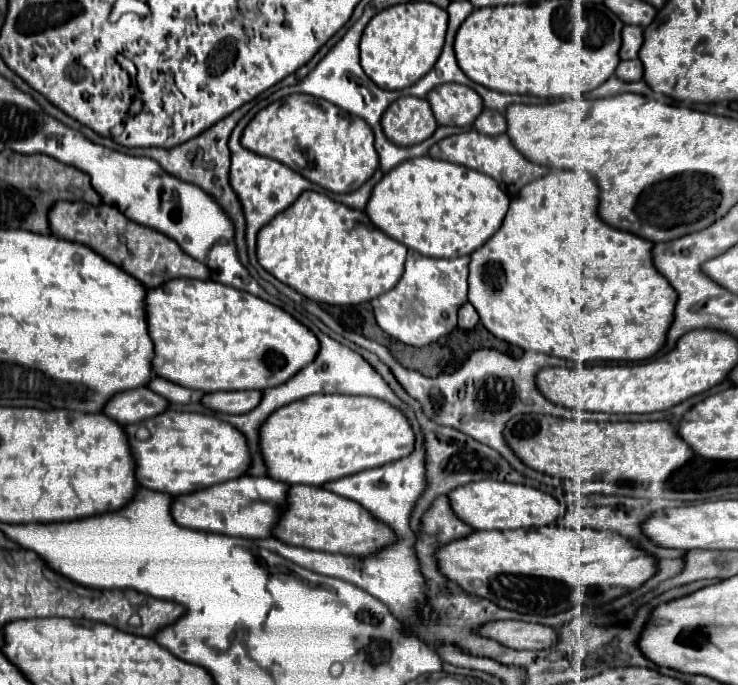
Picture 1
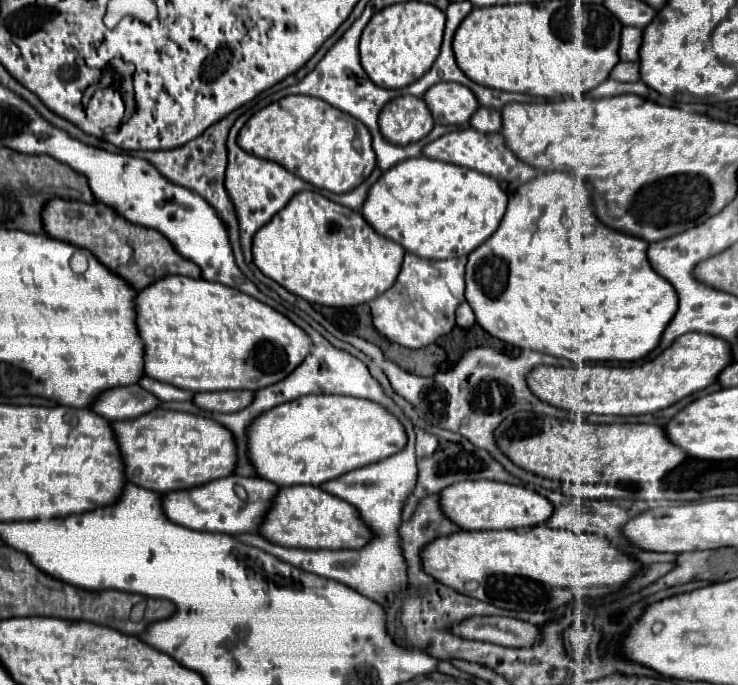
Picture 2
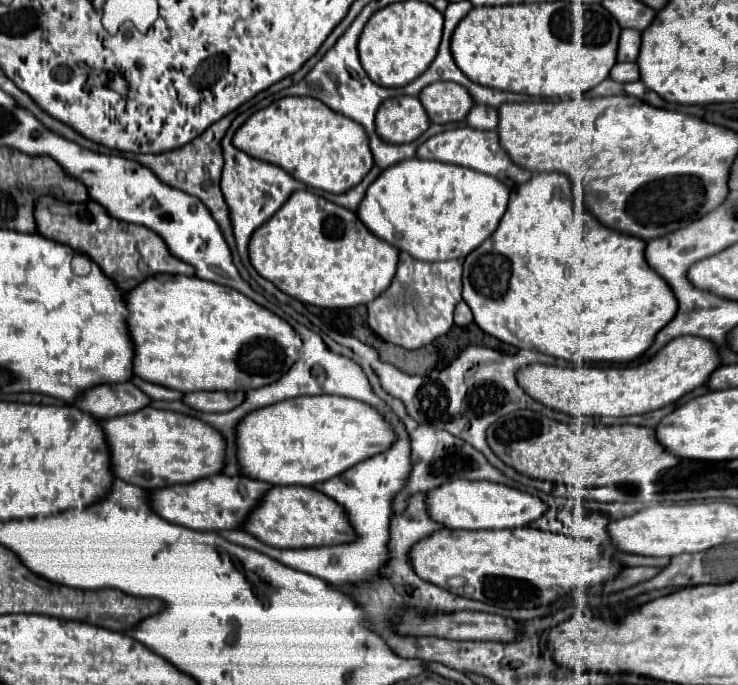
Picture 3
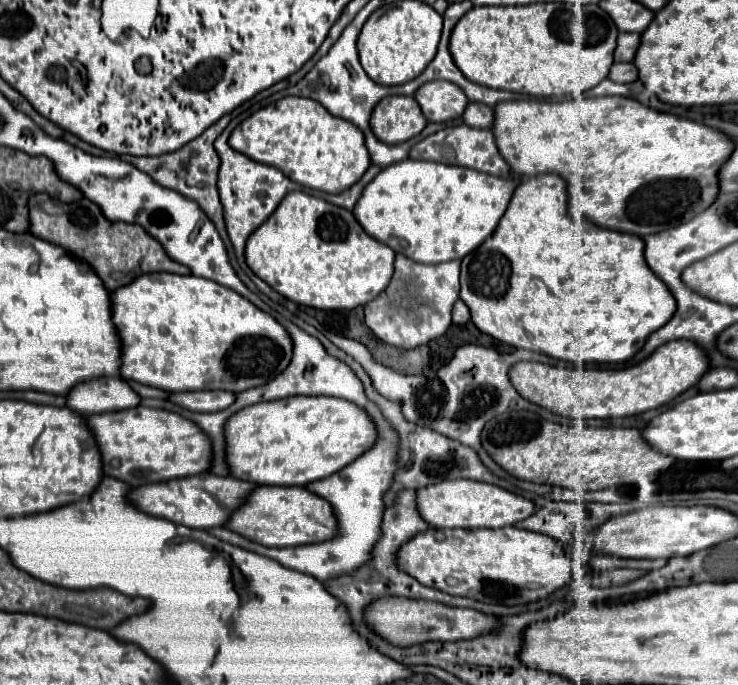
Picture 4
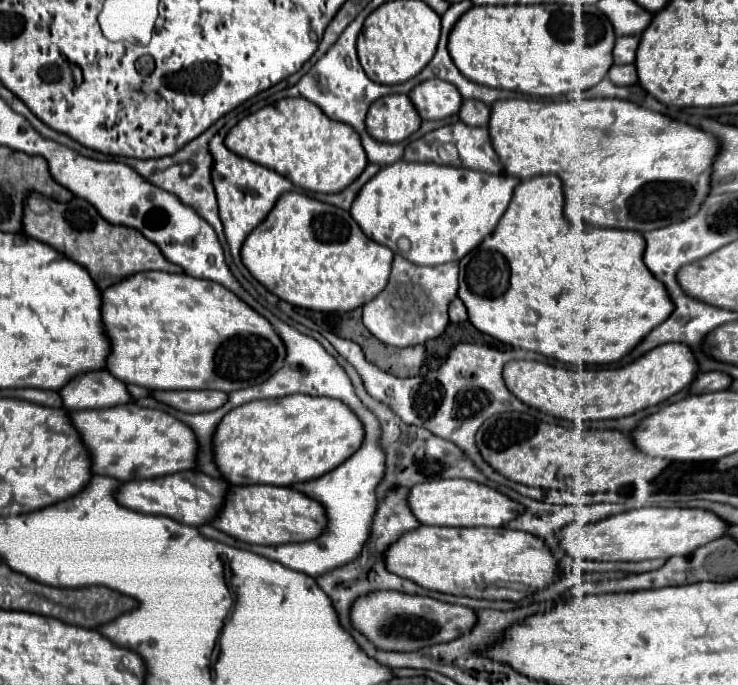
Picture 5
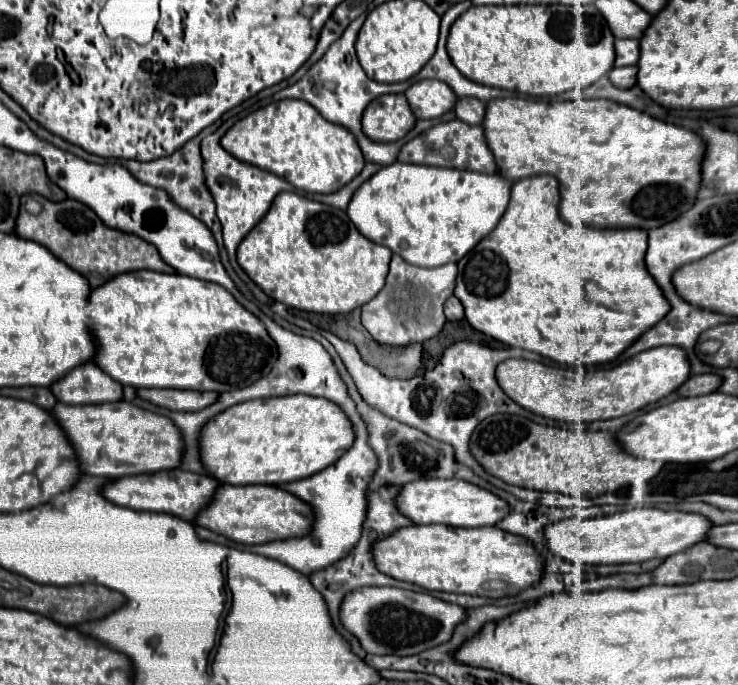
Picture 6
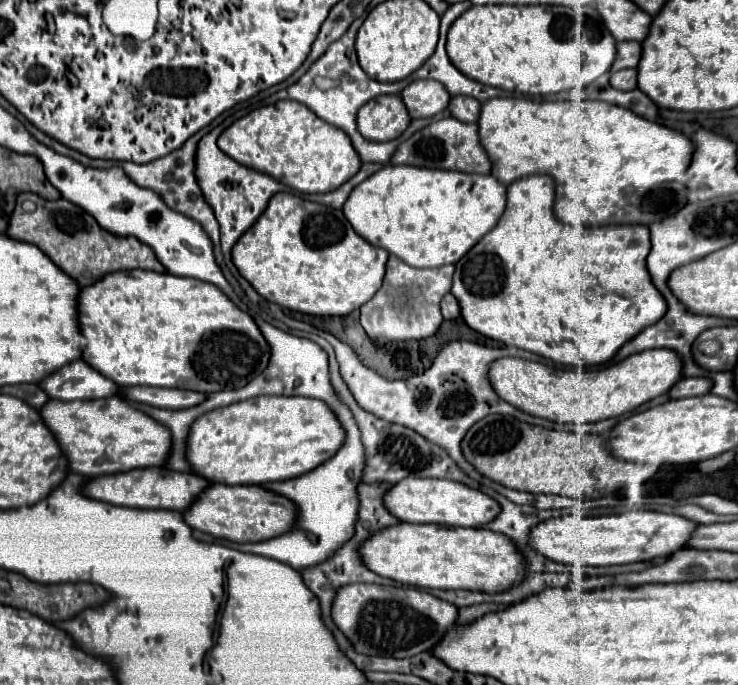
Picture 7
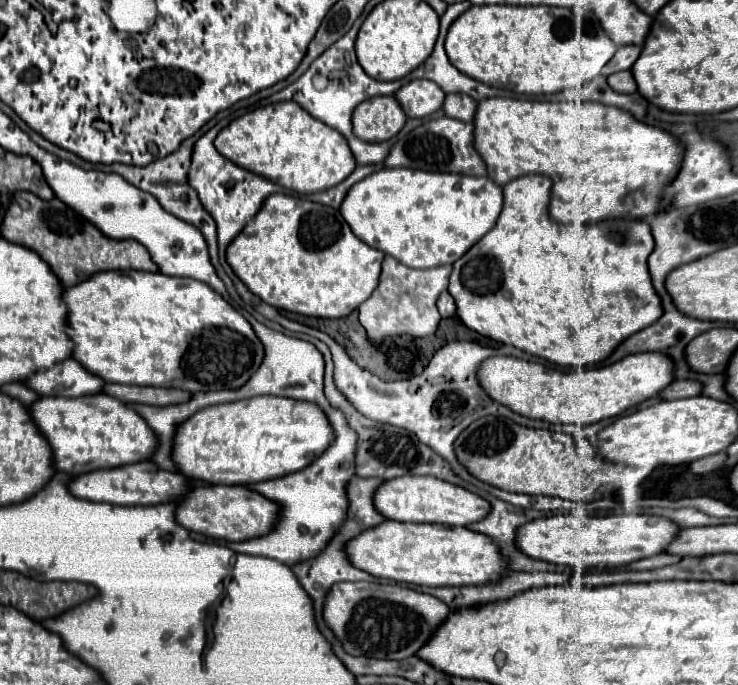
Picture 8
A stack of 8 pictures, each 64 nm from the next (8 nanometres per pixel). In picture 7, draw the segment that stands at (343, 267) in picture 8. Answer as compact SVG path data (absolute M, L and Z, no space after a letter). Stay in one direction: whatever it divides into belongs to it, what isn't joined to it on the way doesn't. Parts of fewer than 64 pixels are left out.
M278 192L232 248L232 262L252 288L282 308L312 316L346 316L368 302L384 278L388 252L360 238L342 210Z

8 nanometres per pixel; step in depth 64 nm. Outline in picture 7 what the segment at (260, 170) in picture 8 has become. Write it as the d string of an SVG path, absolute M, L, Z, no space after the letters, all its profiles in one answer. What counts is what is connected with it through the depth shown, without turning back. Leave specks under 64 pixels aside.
M292 100L256 108L236 120L220 134L218 148L238 164L264 172L306 194L336 190L350 180L362 164L352 142L340 128L324 124L324 120L320 120L304 104Z

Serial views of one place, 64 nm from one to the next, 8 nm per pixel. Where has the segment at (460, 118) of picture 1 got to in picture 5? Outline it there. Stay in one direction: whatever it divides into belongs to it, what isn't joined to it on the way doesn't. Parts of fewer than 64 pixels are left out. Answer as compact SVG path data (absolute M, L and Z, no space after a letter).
M438 78L420 82L410 90L408 98L412 100L422 120L448 118L452 114L458 114L462 104L460 92L452 84Z

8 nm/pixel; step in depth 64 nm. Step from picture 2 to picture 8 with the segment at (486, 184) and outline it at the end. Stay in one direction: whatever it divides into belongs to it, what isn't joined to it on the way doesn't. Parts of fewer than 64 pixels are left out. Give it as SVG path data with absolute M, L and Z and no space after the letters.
M382 168L364 180L356 182L342 200L340 214L364 244L390 254L398 262L410 268L434 268L452 266L462 258L492 226L502 210L502 188L490 178L440 174L408 168Z

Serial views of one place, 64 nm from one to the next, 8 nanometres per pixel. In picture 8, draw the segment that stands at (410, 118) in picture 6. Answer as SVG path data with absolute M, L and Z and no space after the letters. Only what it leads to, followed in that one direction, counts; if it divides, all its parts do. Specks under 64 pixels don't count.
M378 96L360 102L352 112L352 132L364 142L384 142L394 138L406 116L394 96Z

